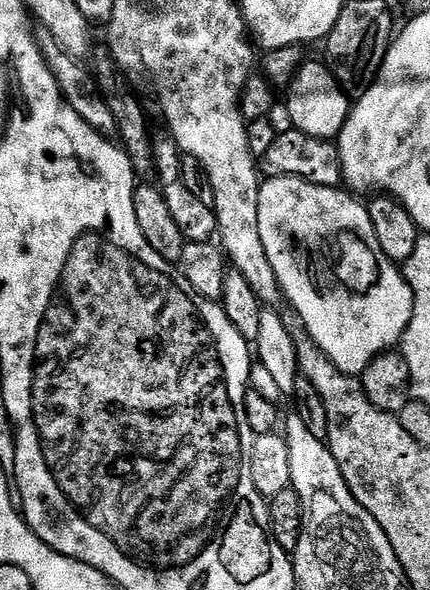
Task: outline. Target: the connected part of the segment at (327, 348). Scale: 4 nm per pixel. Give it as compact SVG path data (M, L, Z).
M280 177L279 179L266 179L258 188L258 228L260 229L260 241L264 245L264 253L268 253L268 261L276 273L278 283L282 287L282 294L287 304L294 306L296 314L302 318L302 323L306 326L305 334L323 353L332 361L332 365L343 375L361 376L365 369L375 358L384 351L391 350L401 340L403 332L406 331L408 321L412 317L414 308L414 298L410 292L410 286L402 277L402 272L380 249L380 241L376 241L376 229L372 229L372 217L370 208L365 202L361 203L361 198L355 197L349 190L341 186L325 187L324 185L312 185L303 179L293 179L292 177Z

